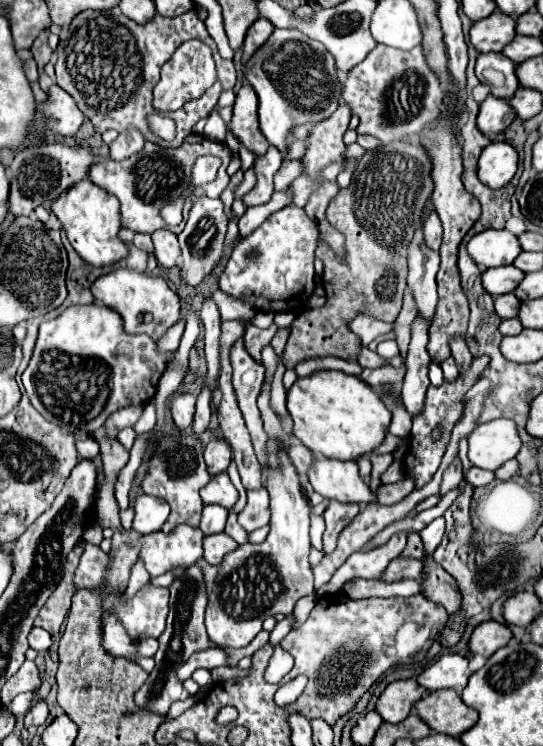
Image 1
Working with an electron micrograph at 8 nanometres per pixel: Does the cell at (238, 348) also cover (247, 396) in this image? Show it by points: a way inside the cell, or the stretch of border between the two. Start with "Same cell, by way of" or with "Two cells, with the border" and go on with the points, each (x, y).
Same cell, by way of (237, 370), (238, 385)

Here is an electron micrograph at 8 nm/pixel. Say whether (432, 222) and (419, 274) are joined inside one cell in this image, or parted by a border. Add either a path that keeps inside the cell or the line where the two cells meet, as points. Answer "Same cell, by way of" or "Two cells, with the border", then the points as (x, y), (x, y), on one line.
Two cells, with the border (421, 223), (421, 233), (423, 235), (425, 247), (428, 247), (429, 251), (439, 251)

